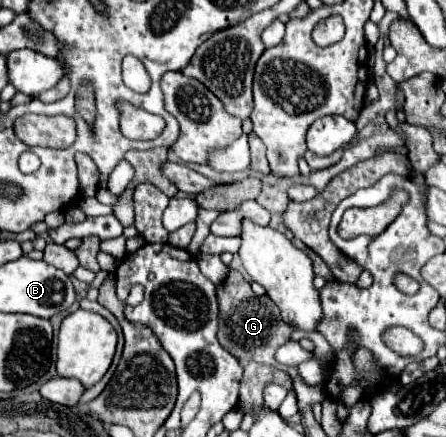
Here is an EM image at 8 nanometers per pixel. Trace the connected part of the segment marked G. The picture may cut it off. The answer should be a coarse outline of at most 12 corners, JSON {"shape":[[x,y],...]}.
{"shape":[[238,270],[216,286],[218,342],[242,364],[282,370],[292,338],[268,294]]}

